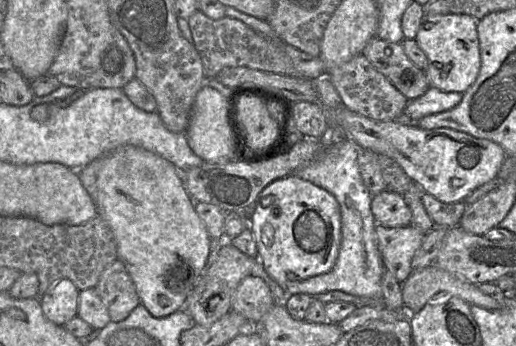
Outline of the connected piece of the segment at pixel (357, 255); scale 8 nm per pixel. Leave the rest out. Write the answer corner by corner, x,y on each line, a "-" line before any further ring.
347,138
338,139
334,144
323,144
325,150
322,150
320,156
313,162
306,164
298,169
294,174
302,179
327,190
337,200
341,213
341,244
339,254
333,268
327,272
303,281
292,282
283,289
289,294
304,293
308,295
318,295
329,291
343,291
345,293
368,298
381,298
382,287
381,278
384,272
384,265
381,254
378,249
378,239
376,235
376,222
371,211
372,196
364,185
358,165
358,144

